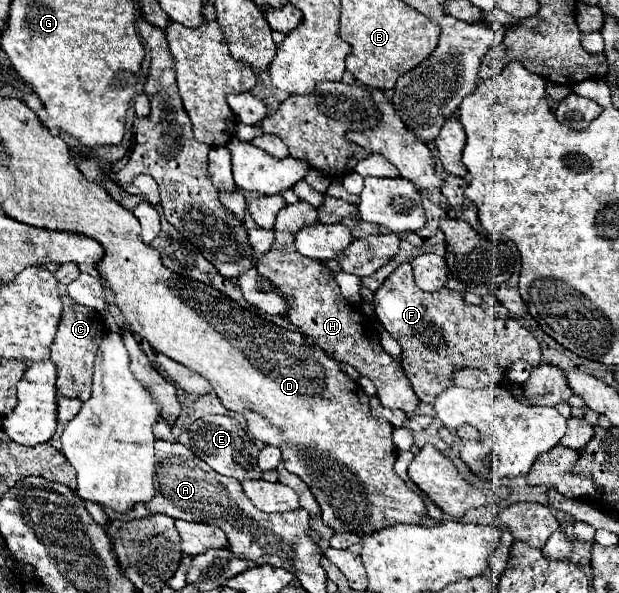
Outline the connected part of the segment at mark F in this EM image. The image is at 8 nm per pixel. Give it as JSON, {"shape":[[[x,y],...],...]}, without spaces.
{"shape":[[[410,262],[400,264],[384,282],[382,286],[374,292],[374,312],[376,318],[382,322],[384,330],[402,346],[402,356],[404,356],[404,372],[416,392],[416,396],[422,402],[434,402],[434,398],[450,386],[452,372],[460,366],[468,368],[480,368],[486,370],[494,380],[500,380],[502,374],[508,370],[508,366],[514,360],[526,360],[534,366],[542,362],[540,356],[540,344],[536,338],[522,328],[516,320],[508,318],[502,322],[496,322],[494,318],[486,316],[480,306],[472,306],[464,302],[464,296],[456,290],[450,288],[440,288],[438,292],[424,292],[416,286],[412,280],[412,266]]]}

